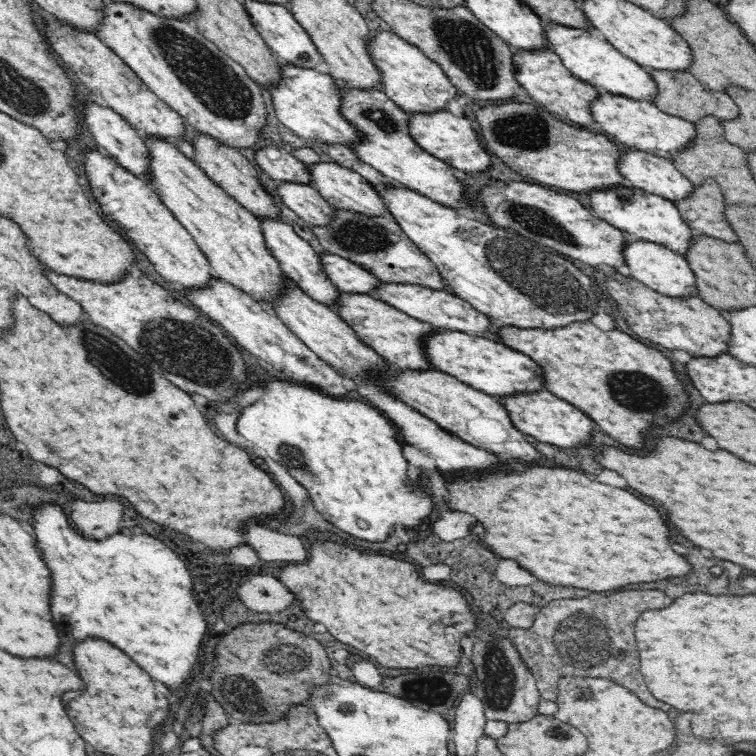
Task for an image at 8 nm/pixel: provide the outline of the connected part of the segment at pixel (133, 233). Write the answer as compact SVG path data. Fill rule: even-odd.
M101 148L84 152L84 170L88 176L90 198L99 203L102 215L115 226L126 231L126 236L143 252L155 270L168 282L176 282L186 291L205 287L213 278L210 263L193 236L182 226L171 210L161 202L154 187L146 179L134 176L122 168Z

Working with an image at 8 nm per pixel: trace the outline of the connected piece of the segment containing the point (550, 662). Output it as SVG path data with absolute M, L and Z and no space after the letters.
M617 590L601 597L558 598L548 603L546 608L542 608L536 613L536 619L532 628L512 628L508 631L508 639L515 645L518 655L526 663L532 676L536 680L537 689L542 699L554 701L558 696L558 686L560 679L564 677L578 678L600 678L612 681L615 684L624 686L632 691L642 702L654 708L660 708L664 712L678 712L678 710L668 710L670 706L660 702L650 694L645 679L641 674L640 662L635 640L635 626L638 618L646 610L658 610L668 606L672 600L662 592L662 590Z

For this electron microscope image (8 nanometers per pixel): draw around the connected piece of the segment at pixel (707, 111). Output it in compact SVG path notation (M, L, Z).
M649 70L652 80L656 83L657 93L654 103L662 112L696 124L705 116L714 116L720 121L729 121L739 116L738 105L724 91L715 91L703 85L688 71Z

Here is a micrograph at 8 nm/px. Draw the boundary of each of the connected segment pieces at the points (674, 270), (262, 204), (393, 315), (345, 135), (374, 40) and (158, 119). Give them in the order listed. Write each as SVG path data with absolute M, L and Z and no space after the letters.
M638 240L627 242L624 250L626 266L632 277L652 290L670 297L696 297L696 279L684 256L662 245Z
M201 133L199 136L194 136L190 140L190 144L194 147L194 161L196 164L216 183L219 187L232 198L236 199L244 208L254 213L254 216L259 219L272 217L280 219L280 209L274 202L274 199L263 188L258 179L256 168L244 156L240 150L227 146L214 140L207 134Z
M340 293L333 310L376 354L384 356L395 368L414 369L414 371L434 369L425 355L425 344L423 344L423 340L436 330L431 324L416 320L368 294Z
M280 63L281 79L269 90L278 120L299 137L310 142L350 147L364 140L362 134L341 113L341 92L330 74Z
M391 30L372 32L367 47L374 66L382 75L383 91L404 112L412 114L448 110L446 104L456 96L457 88L445 75L440 64L430 60L418 47Z
M44 14L42 19L45 22L40 29L47 26L47 44L66 62L64 66L74 72L78 82L84 84L86 90L91 90L96 103L112 108L143 135L165 141L170 139L173 144L176 139L183 139L186 129L182 116L160 100L113 49L108 48L94 33L80 31L52 15Z

